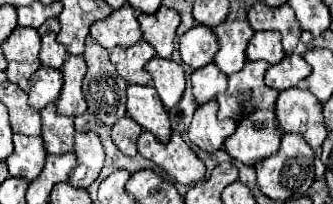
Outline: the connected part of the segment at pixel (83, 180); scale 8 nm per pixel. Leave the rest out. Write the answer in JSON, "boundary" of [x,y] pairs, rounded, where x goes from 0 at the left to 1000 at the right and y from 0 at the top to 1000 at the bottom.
{"boundary":[[[225,647],[231,804],[207,853],[207,902],[225,922],[267,922],[309,824],[309,716],[279,647]]]}

